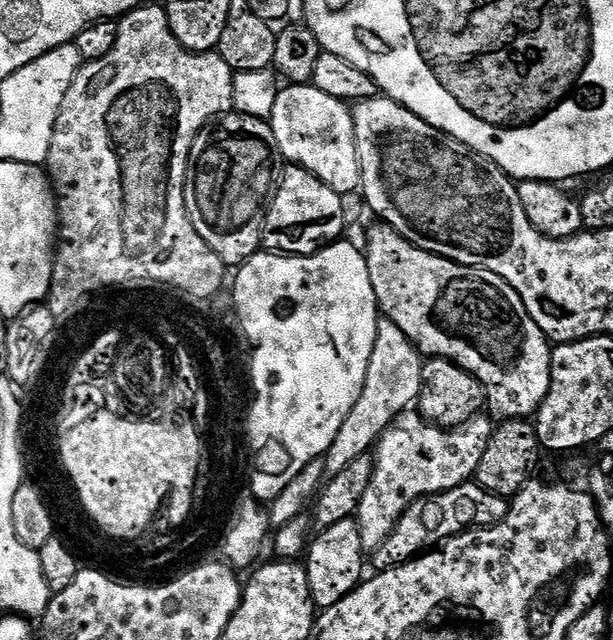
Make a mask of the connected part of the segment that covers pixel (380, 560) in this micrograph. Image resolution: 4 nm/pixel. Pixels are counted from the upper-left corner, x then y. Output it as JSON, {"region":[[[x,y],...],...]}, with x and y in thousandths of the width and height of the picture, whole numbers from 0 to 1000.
{"region":[[[778,753],[741,759],[741,766],[728,766],[706,775],[695,775],[688,781],[677,781],[662,797],[662,803],[656,803],[636,838],[617,853],[613,863],[605,864],[605,886],[608,881],[613,894],[628,894],[653,881],[664,881],[667,875],[710,858],[736,838],[762,831],[765,825],[798,825],[819,816],[830,792],[827,780],[790,764]]]}

